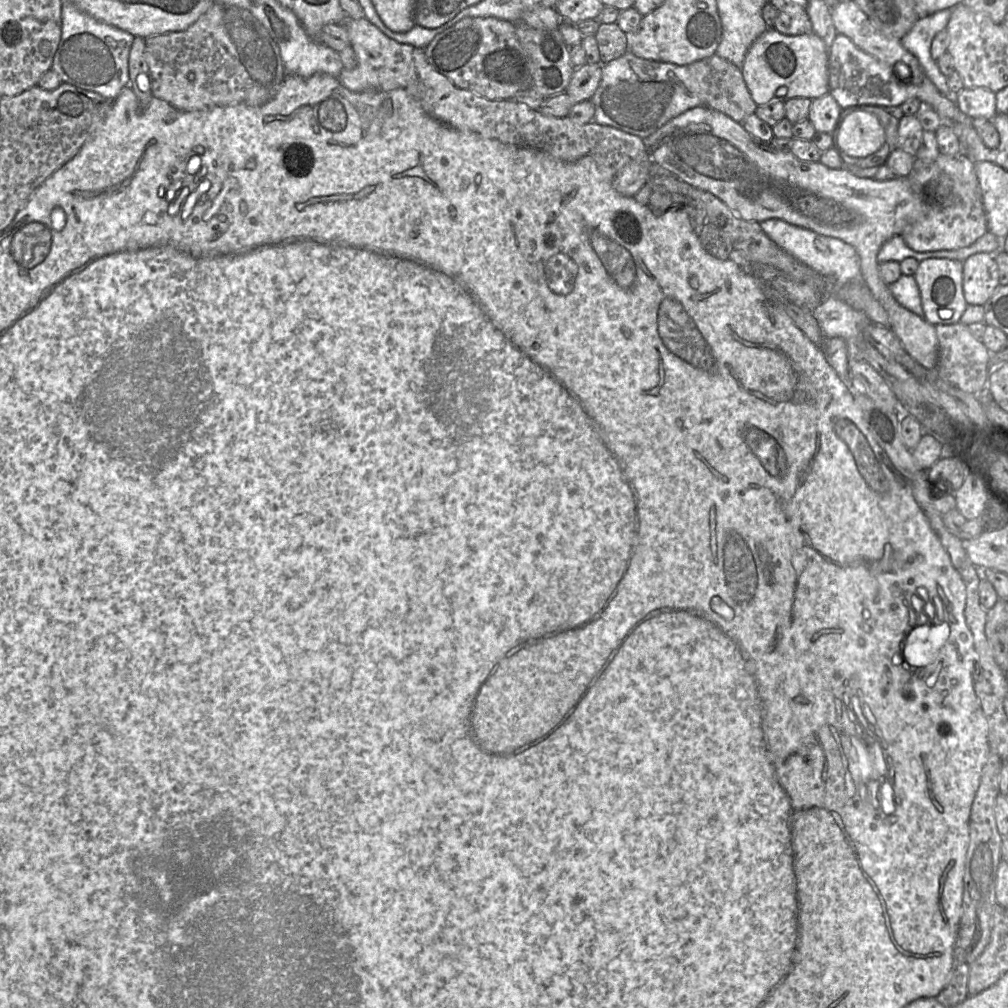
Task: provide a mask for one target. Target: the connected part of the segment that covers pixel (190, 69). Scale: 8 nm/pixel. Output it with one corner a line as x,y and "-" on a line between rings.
218,1
186,30
145,38
145,59
153,96
181,111
207,111
239,104
262,106
276,95
287,75
280,50
267,29
249,10

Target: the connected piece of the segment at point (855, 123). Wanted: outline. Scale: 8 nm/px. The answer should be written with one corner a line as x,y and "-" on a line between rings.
852,111
837,130
840,150
854,158
869,158
886,142
886,133
878,118
869,112

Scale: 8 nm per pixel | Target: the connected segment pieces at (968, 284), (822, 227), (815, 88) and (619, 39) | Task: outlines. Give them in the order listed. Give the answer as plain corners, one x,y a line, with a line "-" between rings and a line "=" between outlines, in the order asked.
975,253
963,262
963,294
968,305
984,305
998,286
994,254
=
705,105
693,107
672,118
653,134
644,138
643,143
654,162
680,180
712,193
746,221
760,223
767,219
782,219
852,245
860,258
862,279
888,314
888,327
915,361
928,370
936,369
939,346
935,326
896,301
889,290
889,285
880,276
877,261
877,254
885,242
894,235
901,235
908,225
923,219
929,212
929,202
923,195
916,194
912,190
907,176
878,181
873,178
858,177
846,167
833,169
820,161
801,160
791,150
776,150
770,143
759,141
743,127
742,123
=
768,27
749,48
741,72
752,99
757,105
783,96
783,102
793,97
811,100
829,91
829,49
814,32
785,35
=
601,22
595,37
601,56
600,63
610,62
628,51
629,35
623,32
616,22

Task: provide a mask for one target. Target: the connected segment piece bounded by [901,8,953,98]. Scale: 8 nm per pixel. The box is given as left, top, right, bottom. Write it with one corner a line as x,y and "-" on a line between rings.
945,8
920,17
913,27
901,39
901,44
917,57
925,70
926,76
945,97
953,98
947,84
947,76
942,74
936,60
931,56
930,49
934,36
945,29
951,16
952,8

